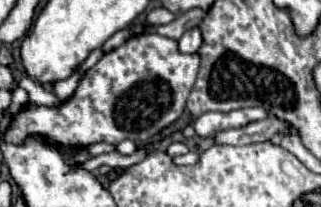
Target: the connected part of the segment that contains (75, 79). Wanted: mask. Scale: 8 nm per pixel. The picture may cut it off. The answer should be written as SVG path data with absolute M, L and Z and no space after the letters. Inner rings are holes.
M77 68L69 78L59 80L59 82L53 82L53 92L55 92L57 98L63 102L63 100L67 100L67 98L75 92L77 84L79 84L79 68Z

